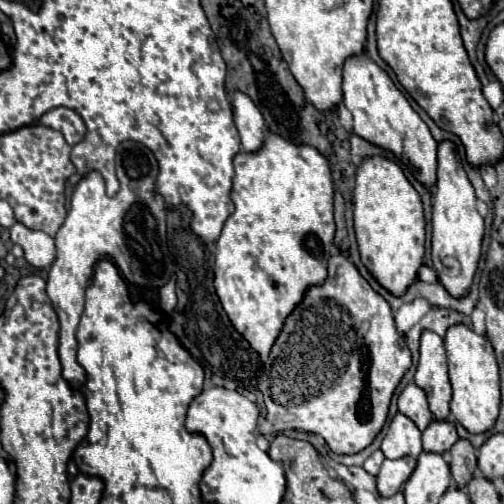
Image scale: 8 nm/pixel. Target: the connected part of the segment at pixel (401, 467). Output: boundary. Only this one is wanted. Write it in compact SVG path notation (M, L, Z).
M409 456L399 458L399 460L385 460L377 474L379 496L389 498L389 496L397 494L403 488L403 484L411 478L415 466L417 466L417 460L409 458Z

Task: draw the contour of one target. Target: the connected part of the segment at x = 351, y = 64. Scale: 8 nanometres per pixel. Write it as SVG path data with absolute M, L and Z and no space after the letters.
M365 54L349 58L343 66L343 104L353 114L353 132L357 136L383 150L389 150L395 158L405 158L413 166L415 178L433 192L437 180L437 142L427 124L397 90L389 74Z

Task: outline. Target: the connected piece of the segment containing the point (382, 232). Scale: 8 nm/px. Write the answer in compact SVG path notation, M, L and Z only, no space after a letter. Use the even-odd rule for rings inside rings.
M381 156L363 160L353 190L353 218L361 262L387 292L399 298L423 266L425 218L419 194L395 162Z

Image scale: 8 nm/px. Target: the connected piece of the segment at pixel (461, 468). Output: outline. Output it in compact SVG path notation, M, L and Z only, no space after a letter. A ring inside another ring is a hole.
M457 440L457 444L451 448L451 476L457 488L465 488L473 474L477 472L477 454L473 446L467 440Z

